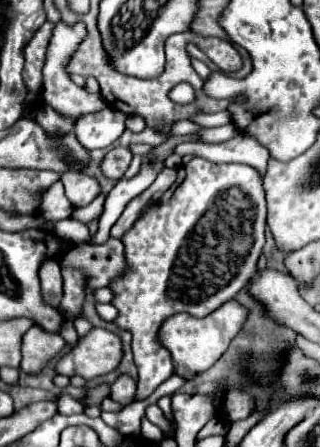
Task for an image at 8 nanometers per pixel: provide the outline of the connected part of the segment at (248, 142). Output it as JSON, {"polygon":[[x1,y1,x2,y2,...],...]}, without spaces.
{"polygon":[[237,134,235,138,221,142,221,144,205,144,205,142,182,142,176,146,174,153,184,155,203,156,205,160,211,160,215,164,229,164,229,162,241,162,247,166,253,166,261,174,265,174,265,166,269,160,269,150,259,144,253,136]]}

